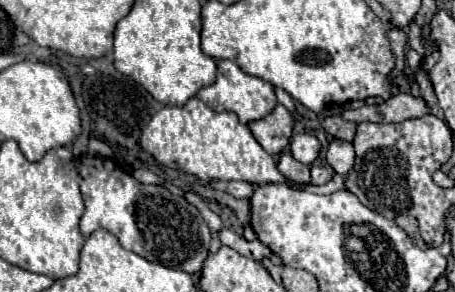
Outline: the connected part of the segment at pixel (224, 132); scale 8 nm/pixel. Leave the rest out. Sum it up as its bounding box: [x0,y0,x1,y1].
[141,96,285,184]

